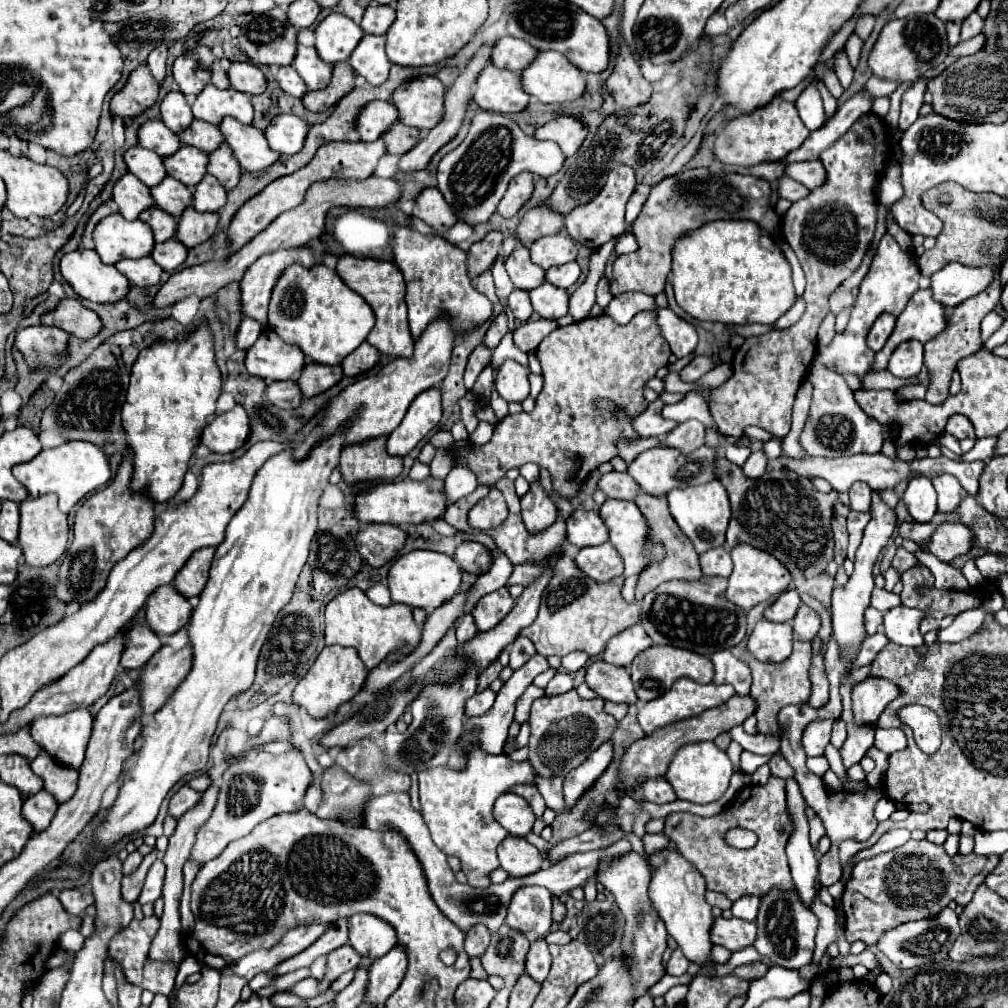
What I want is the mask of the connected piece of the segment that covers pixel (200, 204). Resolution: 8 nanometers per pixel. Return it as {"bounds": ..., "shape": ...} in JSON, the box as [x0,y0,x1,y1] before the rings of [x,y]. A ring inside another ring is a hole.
{"bounds":[194,174,226,212],"shape":[[[206,174],[194,188],[194,208],[198,212],[218,212],[226,204],[226,190],[214,176]]]}

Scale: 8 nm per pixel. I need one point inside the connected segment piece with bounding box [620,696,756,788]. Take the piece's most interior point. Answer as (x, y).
(649, 757)

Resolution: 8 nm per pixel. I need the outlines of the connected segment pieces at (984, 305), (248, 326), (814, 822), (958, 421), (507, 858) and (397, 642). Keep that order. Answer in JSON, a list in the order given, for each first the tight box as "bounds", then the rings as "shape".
[{"bounds":[924,274,1000,404],"shape":[[[1000,274],[994,276],[994,282],[986,290],[982,290],[982,294],[978,294],[974,298],[968,298],[958,308],[954,308],[948,316],[946,330],[942,330],[942,334],[934,336],[932,342],[924,344],[924,366],[926,366],[928,376],[930,376],[930,384],[928,384],[928,390],[926,390],[926,402],[940,404],[950,396],[948,394],[950,376],[956,370],[958,360],[962,360],[962,358],[966,358],[966,356],[970,356],[970,354],[974,354],[982,348],[980,322],[988,312],[992,312],[996,308],[998,296],[1000,296]]]},{"bounds":[234,318,262,350],"shape":[[[244,318],[238,326],[238,332],[234,336],[234,342],[236,342],[236,348],[238,350],[248,350],[250,346],[254,346],[254,342],[258,340],[262,332],[262,324],[258,324],[256,320],[252,318]]]},{"bounds":[810,816,824,852],"shape":[[[814,816],[814,818],[810,818],[810,844],[812,844],[812,850],[816,852],[816,848],[818,848],[818,840],[824,836],[824,826],[822,826],[822,822],[820,822],[820,818],[818,816]]]},{"bounds":[946,414,976,440],"shape":[[[955,414],[948,420],[948,424],[946,424],[946,432],[952,434],[952,436],[956,436],[958,440],[962,440],[962,438],[972,438],[972,440],[976,440],[972,422],[970,422],[966,416],[961,414]]]},{"bounds":[498,836,542,876],"shape":[[[506,836],[498,846],[498,860],[510,876],[528,876],[542,868],[542,854],[526,838]]]},{"bounds":[326,588,422,670],"shape":[[[348,588],[326,604],[326,644],[356,648],[368,670],[378,666],[400,646],[414,648],[420,642],[420,634],[422,628],[414,622],[410,606],[378,606],[360,588]]]}]

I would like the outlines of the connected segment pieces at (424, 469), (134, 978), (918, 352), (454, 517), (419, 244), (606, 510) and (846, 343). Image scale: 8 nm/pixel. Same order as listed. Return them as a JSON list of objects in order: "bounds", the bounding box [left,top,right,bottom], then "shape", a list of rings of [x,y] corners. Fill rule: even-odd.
[{"bounds":[409,461,430,481],"shape":[[[418,461],[412,466],[409,476],[413,480],[424,481],[430,476],[430,467]]]},{"bounds":[108,916,158,986],"shape":[[[158,916],[132,920],[130,926],[122,930],[122,934],[116,934],[110,940],[108,956],[120,964],[126,982],[134,986],[142,986],[142,966],[146,962],[150,942],[158,932],[158,926]]]},{"bounds":[888,340,922,378],"shape":[[[918,340],[902,342],[890,356],[888,370],[898,378],[916,376],[922,370],[922,344]]]},{"bounds":[444,486,490,534],"shape":[[[478,486],[472,494],[460,498],[456,504],[452,504],[452,506],[446,510],[446,514],[444,514],[446,522],[448,522],[450,526],[454,526],[456,530],[462,530],[462,532],[466,532],[466,534],[478,534],[478,530],[474,530],[474,528],[468,524],[466,516],[468,516],[468,510],[484,496],[484,490],[490,490],[490,486]]]},{"bounds":[394,226,492,338],"shape":[[[398,226],[394,230],[394,262],[404,274],[406,280],[406,304],[408,304],[408,322],[414,338],[438,316],[440,310],[450,312],[454,328],[458,334],[466,332],[470,326],[482,324],[492,316],[490,300],[472,288],[468,270],[466,270],[466,252],[450,244],[442,236],[420,234],[414,228]]]},{"bounds":[600,498,664,578],"shape":[[[608,498],[602,506],[600,506],[600,518],[606,522],[608,526],[608,542],[618,550],[622,562],[624,562],[624,578],[638,574],[648,562],[652,560],[660,560],[664,556],[662,546],[658,544],[650,544],[646,548],[646,534],[648,534],[648,526],[644,522],[642,512],[638,510],[638,506],[632,500],[616,500],[616,498]]]},{"bounds":[816,236,920,376],"shape":[[[882,236],[880,244],[876,248],[874,260],[870,264],[870,270],[860,284],[860,292],[858,292],[856,304],[852,308],[846,330],[838,332],[828,346],[818,346],[816,360],[822,362],[828,370],[834,370],[838,374],[862,376],[862,374],[870,372],[870,366],[876,358],[876,354],[870,350],[870,346],[866,346],[866,336],[868,336],[870,326],[882,312],[898,317],[906,307],[910,296],[918,290],[918,278],[920,278],[920,270],[918,270],[918,266],[912,264],[910,256],[906,252],[900,252],[900,246],[896,244],[896,240],[892,236]]]}]

